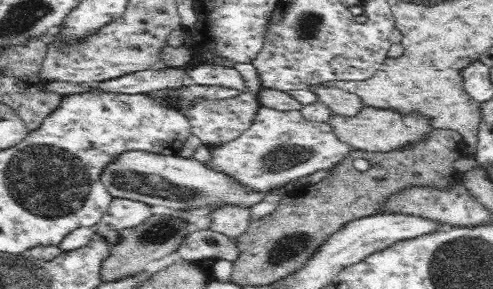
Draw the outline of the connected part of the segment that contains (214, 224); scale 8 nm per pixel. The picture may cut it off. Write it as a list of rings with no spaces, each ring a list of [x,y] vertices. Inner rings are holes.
[[[239,204],[224,205],[211,214],[209,228],[225,234],[231,239],[237,238],[248,226],[251,207]]]

